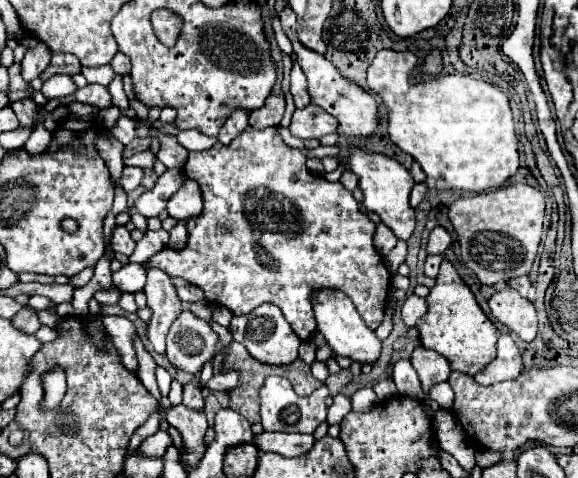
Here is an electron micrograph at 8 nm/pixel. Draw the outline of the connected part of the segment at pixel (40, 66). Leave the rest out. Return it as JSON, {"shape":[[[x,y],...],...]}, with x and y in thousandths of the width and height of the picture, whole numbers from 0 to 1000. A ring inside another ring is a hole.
{"shape":[[[66,82],[66,94],[48,103],[45,115],[42,115],[38,161],[45,169],[52,169],[59,161],[69,161],[69,149],[76,149],[76,140],[83,140],[83,132],[87,132],[87,103],[76,86]]]}

